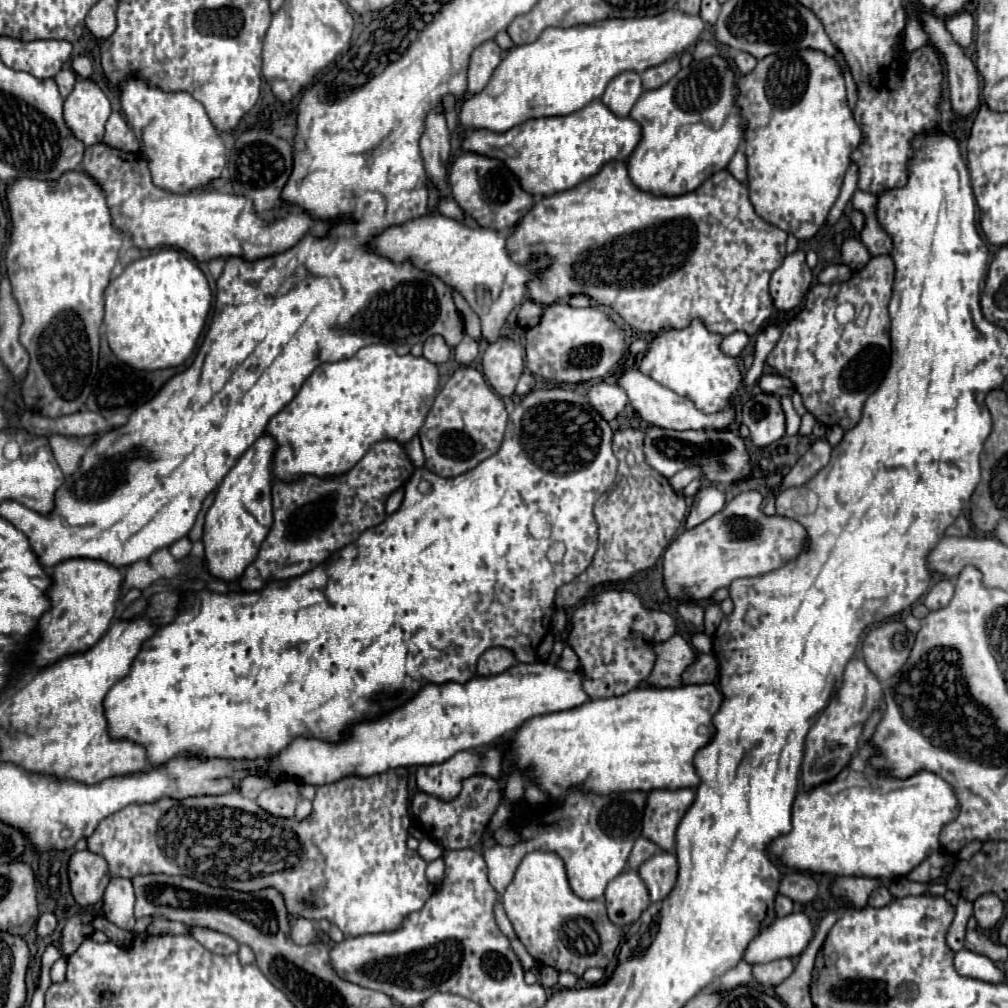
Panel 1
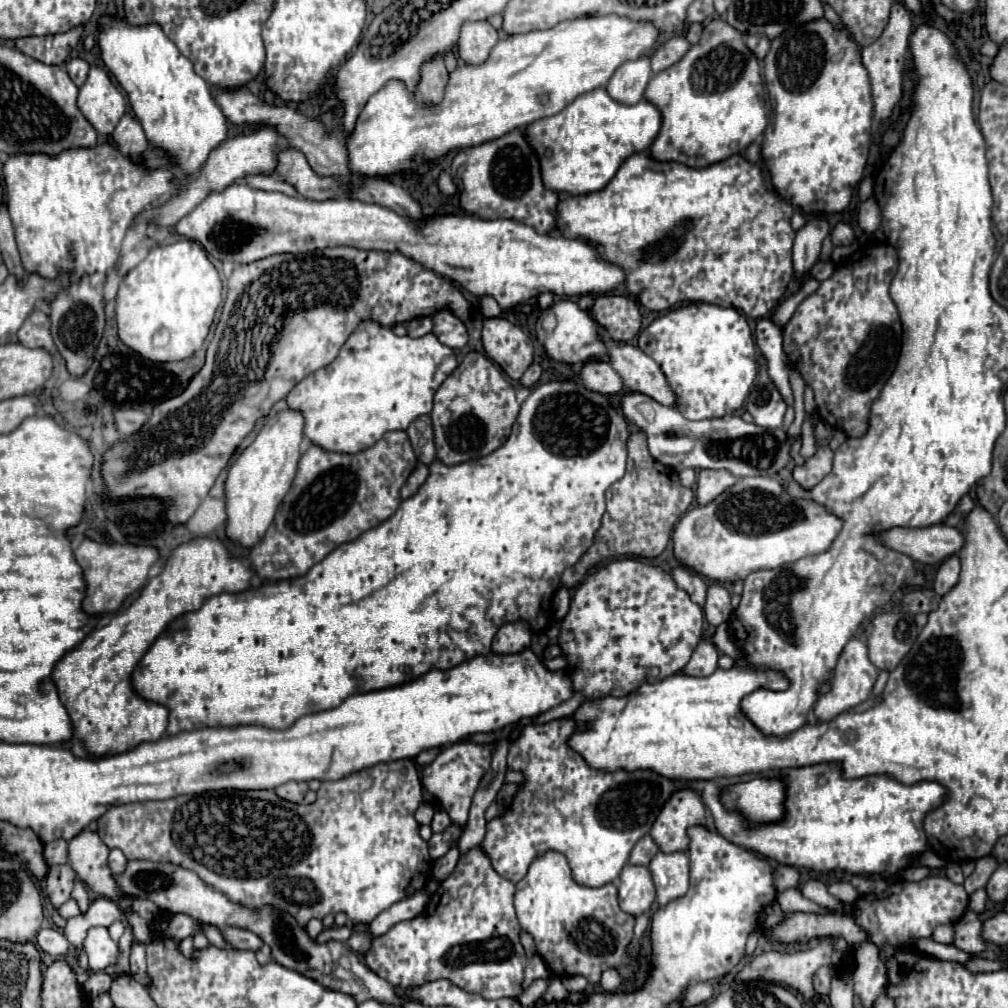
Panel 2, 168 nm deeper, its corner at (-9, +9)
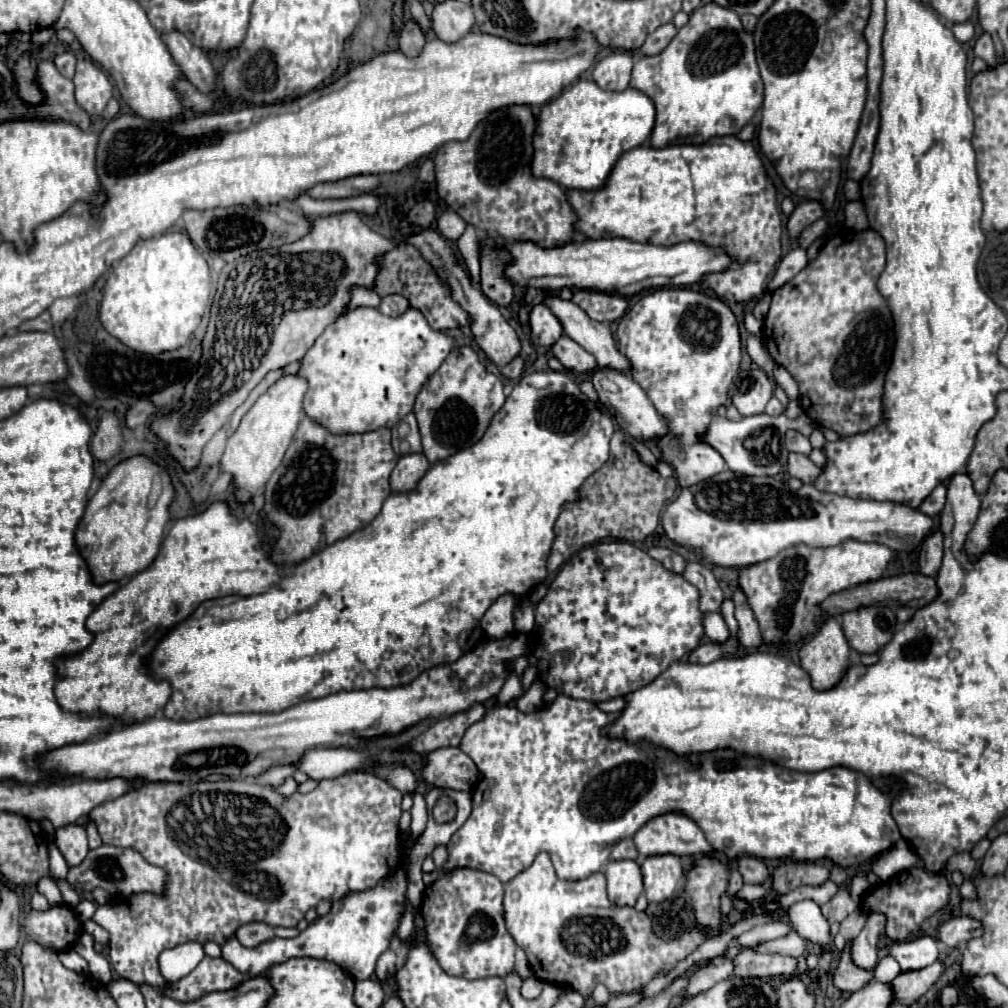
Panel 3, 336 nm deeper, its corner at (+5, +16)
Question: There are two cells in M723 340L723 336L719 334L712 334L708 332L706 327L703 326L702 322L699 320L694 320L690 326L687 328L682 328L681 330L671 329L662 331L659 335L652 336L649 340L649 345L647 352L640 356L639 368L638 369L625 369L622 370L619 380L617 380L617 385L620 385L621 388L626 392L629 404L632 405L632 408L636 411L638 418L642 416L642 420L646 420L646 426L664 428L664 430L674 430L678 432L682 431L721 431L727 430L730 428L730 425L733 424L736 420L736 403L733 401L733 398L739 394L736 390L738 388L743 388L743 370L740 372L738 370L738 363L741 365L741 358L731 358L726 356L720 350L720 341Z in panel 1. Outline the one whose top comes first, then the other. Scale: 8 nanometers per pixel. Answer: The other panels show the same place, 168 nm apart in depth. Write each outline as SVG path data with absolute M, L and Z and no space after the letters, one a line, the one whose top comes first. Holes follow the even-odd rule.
M699 320L681 330L662 331L650 338L647 352L640 356L639 370L678 396L693 400L696 408L704 413L723 410L739 394L736 390L743 388L743 370L738 370L741 358L731 358L721 352L721 340L723 336L708 332Z
M638 369L622 370L617 385L626 392L629 404L636 411L638 418L646 420L646 426L664 428L664 430L682 431L721 431L730 428L736 420L736 403L731 400L727 407L713 413L704 413L702 409L696 408L693 400L678 396L668 388L651 380L650 376L642 374Z

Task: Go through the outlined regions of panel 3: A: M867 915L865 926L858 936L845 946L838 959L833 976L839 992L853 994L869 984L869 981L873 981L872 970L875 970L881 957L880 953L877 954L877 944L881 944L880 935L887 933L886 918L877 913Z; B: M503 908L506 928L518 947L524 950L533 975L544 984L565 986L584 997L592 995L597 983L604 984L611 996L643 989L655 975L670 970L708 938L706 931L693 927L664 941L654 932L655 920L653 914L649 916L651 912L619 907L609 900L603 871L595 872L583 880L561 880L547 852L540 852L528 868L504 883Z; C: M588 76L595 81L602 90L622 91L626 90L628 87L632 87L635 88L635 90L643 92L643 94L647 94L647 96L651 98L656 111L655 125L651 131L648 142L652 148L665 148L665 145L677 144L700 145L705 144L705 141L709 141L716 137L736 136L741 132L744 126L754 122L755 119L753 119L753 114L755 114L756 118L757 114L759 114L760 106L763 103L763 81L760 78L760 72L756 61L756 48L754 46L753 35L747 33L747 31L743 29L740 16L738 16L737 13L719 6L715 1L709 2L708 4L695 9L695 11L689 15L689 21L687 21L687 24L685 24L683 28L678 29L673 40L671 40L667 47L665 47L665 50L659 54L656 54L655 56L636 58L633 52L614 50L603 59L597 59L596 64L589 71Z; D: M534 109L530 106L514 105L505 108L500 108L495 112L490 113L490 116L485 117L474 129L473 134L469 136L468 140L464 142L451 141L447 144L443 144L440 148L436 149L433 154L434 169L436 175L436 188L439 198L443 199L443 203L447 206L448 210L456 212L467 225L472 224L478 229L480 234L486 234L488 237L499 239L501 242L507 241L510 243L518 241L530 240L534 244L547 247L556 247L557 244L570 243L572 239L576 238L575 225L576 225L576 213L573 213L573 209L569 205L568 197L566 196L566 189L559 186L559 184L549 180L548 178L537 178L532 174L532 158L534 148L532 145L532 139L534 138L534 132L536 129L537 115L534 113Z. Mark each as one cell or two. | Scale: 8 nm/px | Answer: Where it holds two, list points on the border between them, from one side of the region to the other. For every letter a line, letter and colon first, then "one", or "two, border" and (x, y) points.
A: two, border (850, 943), (850, 959), (862, 969), (871, 971)
B: one
C: two, border (635, 57), (631, 68), (630, 86)
D: one

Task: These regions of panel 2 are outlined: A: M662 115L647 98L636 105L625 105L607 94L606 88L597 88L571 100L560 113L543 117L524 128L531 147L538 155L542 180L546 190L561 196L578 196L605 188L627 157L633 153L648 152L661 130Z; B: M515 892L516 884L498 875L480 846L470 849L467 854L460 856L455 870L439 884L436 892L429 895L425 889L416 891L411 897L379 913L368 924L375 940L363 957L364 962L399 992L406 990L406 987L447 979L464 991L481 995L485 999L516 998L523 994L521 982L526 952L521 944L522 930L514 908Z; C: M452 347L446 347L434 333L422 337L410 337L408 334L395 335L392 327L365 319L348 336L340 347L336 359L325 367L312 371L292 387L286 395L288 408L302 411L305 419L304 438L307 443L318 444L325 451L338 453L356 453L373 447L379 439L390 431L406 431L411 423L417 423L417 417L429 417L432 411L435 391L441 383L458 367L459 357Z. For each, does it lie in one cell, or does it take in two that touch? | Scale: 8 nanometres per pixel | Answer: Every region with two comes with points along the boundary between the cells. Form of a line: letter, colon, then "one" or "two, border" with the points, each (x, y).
A: one
B: two, border (429, 895), (422, 912), (409, 920), (397, 922), (382, 934), (375, 936)
C: one

